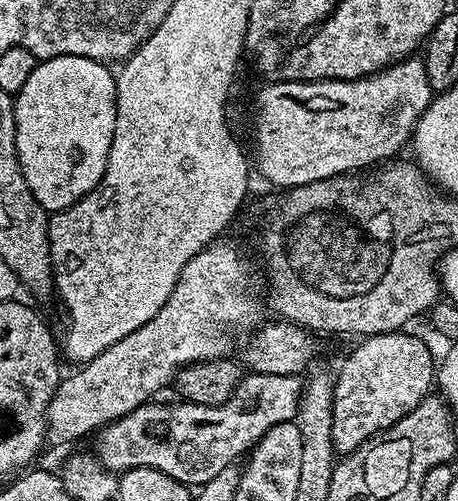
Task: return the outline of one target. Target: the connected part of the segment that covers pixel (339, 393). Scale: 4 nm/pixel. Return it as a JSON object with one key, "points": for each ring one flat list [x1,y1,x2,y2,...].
{"points":[[397,332,394,334,373,334,365,337,364,342,344,363,340,366,340,375,337,373,334,378,334,400,332,401,332,448,337,455,343,456,352,453,359,446,362,446,368,438,381,434,386,428,390,428,398,420,402,420,402,416,406,416,420,403,423,398,429,397,430,391,434,386,434,362,432,366,432,354,428,351,428,346,420,338,415,338,409,332]]}

